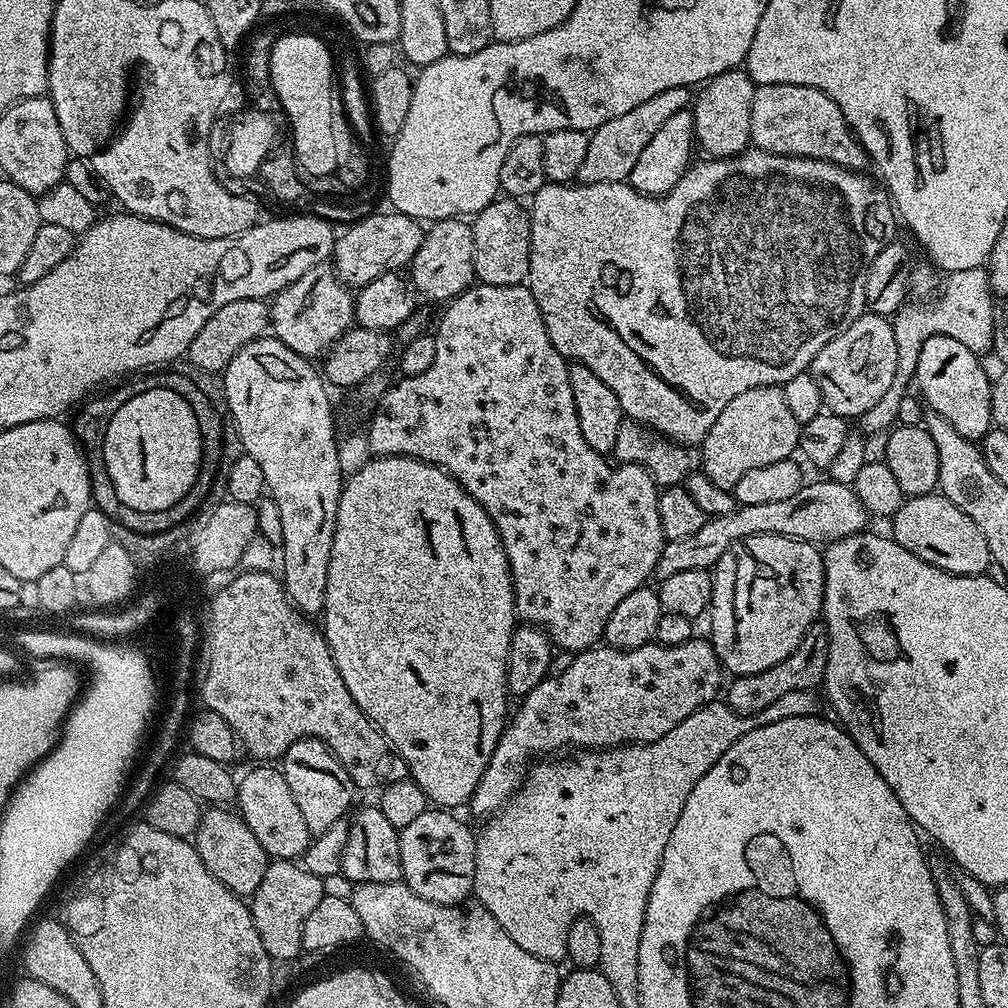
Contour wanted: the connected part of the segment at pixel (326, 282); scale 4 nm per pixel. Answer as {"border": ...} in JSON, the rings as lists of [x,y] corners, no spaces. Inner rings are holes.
{"border":[[[328,262],[306,270],[306,274],[302,274],[302,278],[298,278],[298,282],[287,284],[270,300],[270,328],[276,339],[281,340],[286,346],[290,346],[290,350],[294,350],[294,354],[309,358],[323,357],[329,348],[335,347],[338,340],[353,327],[355,315],[356,305],[349,285],[340,279],[335,267]]]}

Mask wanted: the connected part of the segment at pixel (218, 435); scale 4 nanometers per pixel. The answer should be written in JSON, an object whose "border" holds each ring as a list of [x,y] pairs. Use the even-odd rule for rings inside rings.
{"border":[[[148,370],[143,374],[133,375],[131,378],[117,383],[115,387],[113,387],[117,387],[113,392],[101,391],[91,398],[85,399],[83,403],[75,409],[74,415],[76,415],[76,421],[71,421],[70,424],[76,437],[76,443],[79,444],[80,451],[84,454],[84,461],[88,464],[92,504],[102,509],[112,522],[120,523],[125,528],[134,530],[139,534],[161,534],[162,531],[170,530],[172,527],[178,526],[184,520],[192,516],[192,514],[209,499],[210,493],[213,491],[220,455],[223,452],[224,425],[226,420],[214,406],[212,396],[209,395],[209,393],[204,393],[207,391],[205,391],[203,387],[196,385],[191,375],[185,374],[185,376],[183,376],[180,372],[168,371],[172,370]],[[155,388],[175,388],[176,391],[184,393],[186,402],[190,402],[190,410],[194,410],[194,418],[198,418],[198,430],[202,438],[206,462],[201,463],[200,473],[194,482],[194,486],[186,494],[186,498],[182,498],[176,503],[175,508],[171,508],[170,510],[158,510],[157,512],[143,512],[142,510],[130,510],[130,506],[126,506],[118,498],[118,494],[114,490],[114,482],[110,482],[110,474],[106,470],[106,462],[104,461],[104,435],[106,434],[106,426],[110,426],[110,418],[114,418],[114,410],[118,410],[118,406],[122,406],[122,402],[126,402],[146,390],[154,390]]]}

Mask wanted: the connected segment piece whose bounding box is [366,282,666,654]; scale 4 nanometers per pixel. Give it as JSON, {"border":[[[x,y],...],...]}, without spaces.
{"border":[[[476,282],[460,296],[453,298],[445,308],[448,309],[441,314],[440,325],[434,329],[438,346],[434,363],[422,374],[397,379],[397,384],[393,383],[380,397],[371,413],[372,421],[366,427],[369,449],[376,456],[413,456],[416,460],[433,464],[451,474],[470,494],[470,498],[474,498],[474,502],[478,502],[478,506],[490,514],[502,538],[502,546],[512,571],[517,617],[523,623],[543,628],[557,649],[568,654],[585,652],[587,648],[601,643],[606,622],[610,614],[614,614],[618,602],[653,579],[656,563],[666,543],[662,534],[662,520],[658,518],[658,485],[643,465],[617,463],[616,468],[611,468],[604,461],[607,460],[605,453],[595,452],[586,446],[586,438],[582,438],[582,426],[578,426],[574,398],[570,394],[569,361],[556,349],[554,342],[550,342],[550,334],[546,334],[546,322],[542,322],[542,310],[538,310],[538,302],[534,302],[534,294],[528,289],[527,283],[486,285]]]}

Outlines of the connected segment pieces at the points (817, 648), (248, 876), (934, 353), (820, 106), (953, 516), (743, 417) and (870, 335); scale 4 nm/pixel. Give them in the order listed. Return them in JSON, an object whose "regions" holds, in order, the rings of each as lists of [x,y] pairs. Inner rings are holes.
{"regions":[[[[817,622],[813,624],[811,628],[808,628],[806,630],[806,634],[802,638],[802,642],[800,643],[800,645],[797,646],[796,649],[794,649],[794,651],[792,651],[790,655],[787,658],[785,658],[785,660],[783,660],[782,662],[778,662],[778,666],[770,666],[770,670],[762,670],[762,674],[750,674],[749,676],[735,677],[735,679],[731,681],[733,684],[730,685],[729,688],[727,685],[726,696],[728,692],[728,697],[726,697],[726,703],[728,707],[733,708],[734,711],[740,716],[757,716],[759,712],[761,712],[762,710],[766,710],[766,706],[770,706],[774,702],[778,702],[778,698],[782,698],[785,694],[791,694],[793,690],[806,690],[807,688],[810,688],[813,690],[819,689],[821,685],[823,685],[824,683],[824,675],[826,674],[827,661],[828,661],[828,628],[824,623]]],[[[212,806],[201,815],[200,824],[194,833],[194,843],[198,850],[198,858],[230,890],[234,895],[241,898],[250,898],[254,890],[258,890],[262,878],[266,874],[270,857],[266,850],[262,850],[258,838],[254,838],[254,833],[250,831],[250,826],[239,814],[228,806]],[[232,811],[232,812],[231,812]]],[[[938,334],[928,338],[922,344],[918,354],[918,366],[914,377],[914,388],[919,399],[931,411],[942,414],[962,438],[979,442],[983,440],[988,429],[993,427],[992,419],[992,386],[993,381],[988,380],[988,372],[980,365],[981,357],[970,351],[962,342],[955,338],[946,338]]],[[[759,85],[754,94],[754,106],[750,110],[750,134],[751,143],[770,154],[825,160],[853,170],[867,169],[870,164],[868,151],[848,127],[834,98],[810,86]]],[[[942,494],[907,497],[903,506],[890,517],[890,524],[891,539],[910,550],[910,554],[922,558],[922,562],[930,562],[930,566],[938,566],[959,576],[983,576],[992,563],[992,555],[986,546],[986,538],[982,538],[982,530],[978,530],[978,526],[974,526],[974,522],[970,522],[970,518],[966,518],[966,514],[962,514],[962,510]]],[[[754,386],[754,390],[738,394],[714,418],[714,426],[698,445],[700,468],[714,486],[730,490],[749,470],[789,459],[800,447],[800,426],[790,414],[790,406],[786,406],[783,387]]],[[[865,311],[842,334],[830,338],[812,359],[810,371],[824,399],[824,408],[845,418],[863,417],[890,390],[898,370],[898,342],[894,342],[892,320]]]]}

